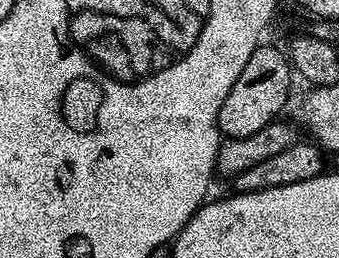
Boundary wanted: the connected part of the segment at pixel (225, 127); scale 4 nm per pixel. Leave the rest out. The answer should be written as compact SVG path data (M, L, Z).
M268 43L258 45L251 59L247 59L247 67L239 71L239 79L235 79L235 87L227 91L227 99L223 99L223 107L219 107L218 130L229 139L255 135L255 131L263 131L263 127L267 127L282 116L281 112L289 101L289 84L292 81L295 81L295 73L288 56Z

